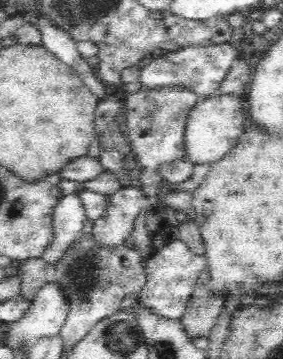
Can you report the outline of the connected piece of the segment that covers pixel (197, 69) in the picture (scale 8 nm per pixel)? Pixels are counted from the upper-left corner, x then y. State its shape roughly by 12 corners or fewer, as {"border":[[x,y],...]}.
{"border":[[238,46],[163,52],[140,69],[142,89],[220,93]]}

